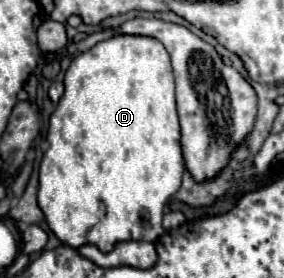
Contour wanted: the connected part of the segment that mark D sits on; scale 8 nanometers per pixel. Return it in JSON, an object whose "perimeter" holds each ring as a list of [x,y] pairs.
{"perimeter":[[[116,35],[108,41],[100,41],[90,51],[80,53],[72,59],[66,75],[64,75],[66,93],[60,99],[56,111],[50,117],[48,125],[48,143],[50,149],[46,151],[40,163],[40,189],[38,189],[38,205],[46,217],[50,231],[68,247],[80,249],[82,245],[94,245],[100,251],[108,253],[120,241],[150,241],[154,243],[162,233],[162,215],[166,201],[178,191],[182,173],[184,173],[184,159],[180,151],[180,125],[176,115],[176,101],[174,101],[174,77],[170,67],[170,57],[164,45],[152,37],[134,37],[134,35]]]}

